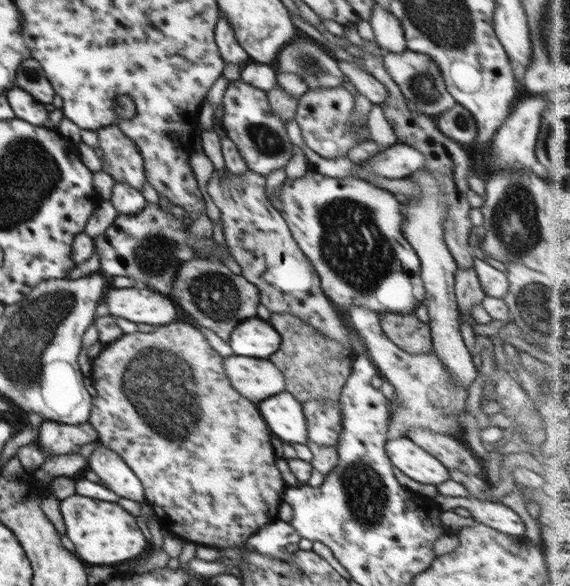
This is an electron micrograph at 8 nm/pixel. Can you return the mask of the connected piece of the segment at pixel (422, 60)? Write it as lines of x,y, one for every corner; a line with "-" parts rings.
406,49
401,54
387,52
383,60
387,72
397,83
404,98
411,100
418,112
435,118
456,105
454,96
451,96
451,93
446,89
437,63
429,55

